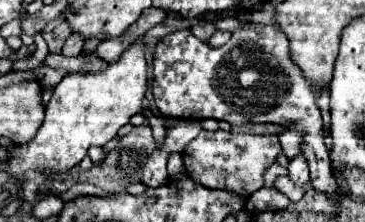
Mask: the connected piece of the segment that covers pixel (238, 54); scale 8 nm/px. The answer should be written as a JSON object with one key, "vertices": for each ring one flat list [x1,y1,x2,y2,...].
{"vertices":[[259,24,259,26,249,26,245,30,237,30,233,32,231,40,219,48,211,48,207,42,195,38,189,30,179,30,161,38,155,50,155,58,153,58,153,96,155,96,155,106,163,112,163,116,189,118,189,120,191,118,193,120,217,118,217,120,227,120,233,126,275,122,291,130,305,132,307,136,301,148,303,152,307,152,307,160,311,164,313,186,317,190,327,192,329,196,337,194,333,168,329,164,329,152,321,136,323,120,321,120,321,110,315,100,315,88,303,76,301,68,291,60,289,38,279,26]]}

